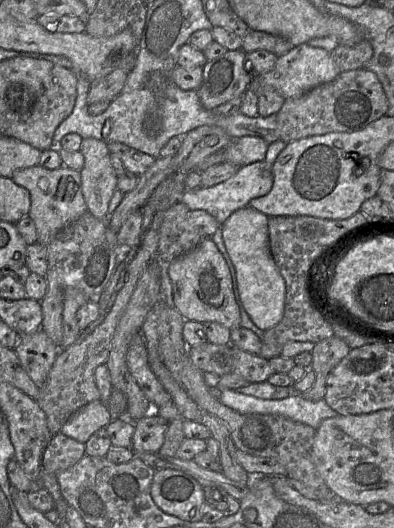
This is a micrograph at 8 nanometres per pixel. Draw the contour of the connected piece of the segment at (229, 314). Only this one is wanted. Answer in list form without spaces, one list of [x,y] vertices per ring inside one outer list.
[[[206,237],[192,250],[171,261],[168,274],[174,307],[185,320],[217,322],[229,329],[240,327],[240,313],[233,293],[230,270],[210,237]]]

